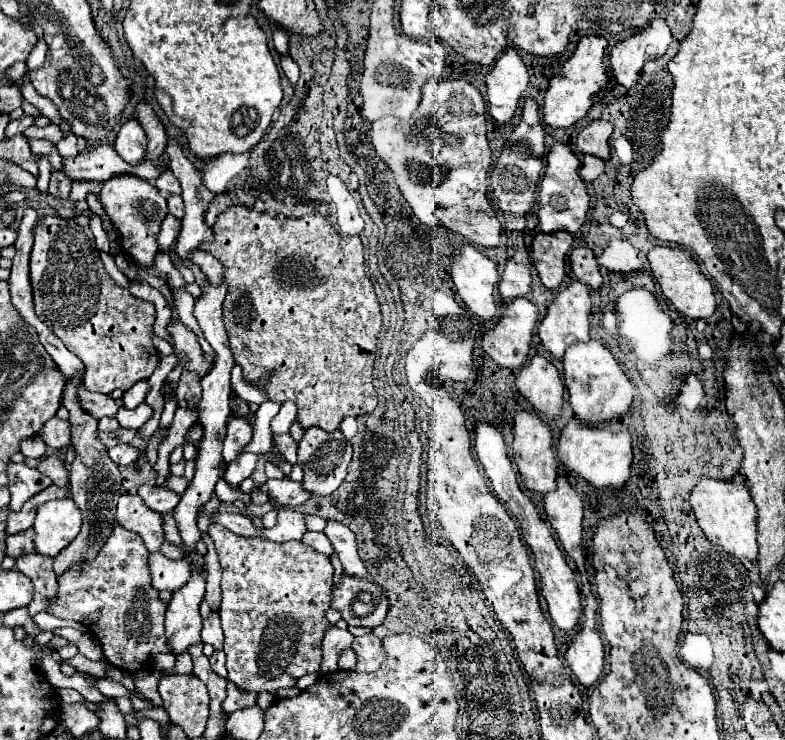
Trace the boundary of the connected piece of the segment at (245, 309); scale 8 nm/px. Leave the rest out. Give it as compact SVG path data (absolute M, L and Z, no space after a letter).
M231 205L227 211L223 211L213 225L213 235L215 235L215 239L209 243L203 243L201 251L207 251L213 257L217 257L223 263L223 267L227 269L227 297L223 301L223 323L225 323L227 335L229 335L231 353L233 353L237 365L241 365L241 369L243 369L243 379L247 383L257 383L257 381L261 381L263 375L271 373L271 377L265 381L265 385L261 389L267 393L269 401L293 401L299 407L297 419L303 425L303 429L317 425L325 431L335 431L347 415L363 415L363 413L373 411L377 407L377 393L373 387L371 373L373 373L373 363L375 363L375 353L377 353L377 335L381 331L383 315L381 315L379 299L373 291L373 283L365 275L361 239L357 235L341 237L333 229L333 225L319 213L305 215L301 219L279 219L276 214L255 211L253 207L245 207L245 205Z

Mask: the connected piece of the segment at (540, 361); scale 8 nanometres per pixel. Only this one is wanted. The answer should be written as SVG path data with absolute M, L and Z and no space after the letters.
M535 355L529 365L525 365L515 385L519 393L543 415L555 419L563 411L563 383L551 361Z

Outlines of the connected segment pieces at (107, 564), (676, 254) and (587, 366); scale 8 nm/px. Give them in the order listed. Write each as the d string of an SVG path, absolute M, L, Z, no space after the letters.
M115 521L113 533L101 547L95 559L91 561L81 561L81 565L71 565L59 579L59 591L57 597L49 601L47 613L59 619L73 619L79 621L87 627L91 627L97 635L97 641L103 647L105 659L109 659L111 665L125 669L125 671L139 671L143 665L151 659L155 653L165 653L165 611L167 603L161 601L159 591L153 589L151 585L151 571L149 571L149 551L143 545L141 537L137 533L127 531Z
M653 247L647 253L649 265L651 265L651 273L655 277L655 281L661 285L661 293L663 297L685 317L691 319L707 319L713 315L717 303L715 303L715 293L713 293L713 285L709 279L703 277L703 273L699 271L699 265L691 259L691 255L685 249L671 249L671 247Z
M591 339L589 343L571 345L563 357L563 377L569 389L569 401L571 401L573 413L583 423L597 425L605 421L623 419L623 415L629 411L633 403L631 381L621 371L611 351L605 345L601 345L599 341Z

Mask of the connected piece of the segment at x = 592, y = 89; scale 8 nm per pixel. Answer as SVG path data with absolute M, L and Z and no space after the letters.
M593 35L581 37L573 57L569 57L567 63L563 65L561 73L551 79L549 89L545 93L543 119L547 125L559 127L559 129L569 129L587 115L587 111L593 105L591 95L607 87L607 73L605 73L605 65L603 65L605 49L607 49L607 41L603 37L593 37Z

